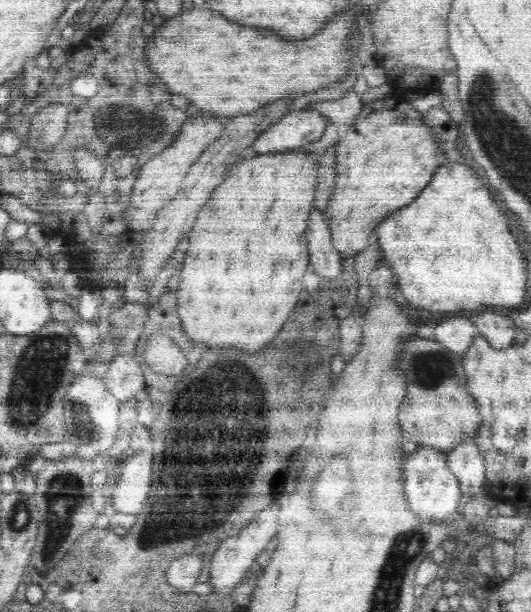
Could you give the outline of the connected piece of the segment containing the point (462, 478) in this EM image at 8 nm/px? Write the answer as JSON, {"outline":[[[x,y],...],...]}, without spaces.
{"outline":[[[473,441],[461,442],[446,452],[448,468],[459,481],[462,494],[476,495],[485,490],[484,459]]]}

